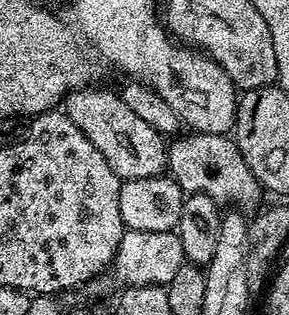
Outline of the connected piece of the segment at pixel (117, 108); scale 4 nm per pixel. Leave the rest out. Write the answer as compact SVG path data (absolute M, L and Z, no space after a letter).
M90 84L79 90L70 90L63 99L63 112L103 152L103 160L111 164L122 180L143 180L156 174L165 174L167 170L167 142L151 124L145 123L140 116L135 116L127 104L123 104L120 93L109 90L96 90Z

